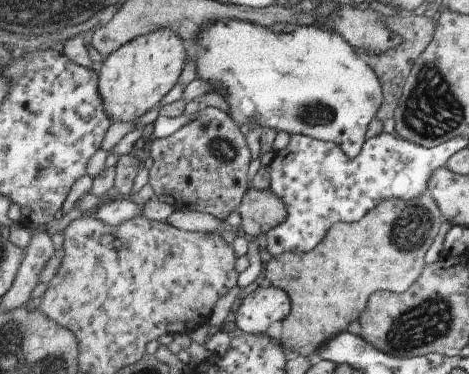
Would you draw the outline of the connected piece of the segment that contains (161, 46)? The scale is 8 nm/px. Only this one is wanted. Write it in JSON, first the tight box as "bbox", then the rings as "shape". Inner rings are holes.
{"bbox":[101,26,189,122],"shape":[[[164,26],[163,29],[129,41],[112,56],[101,60],[101,97],[112,122],[135,121],[156,108],[157,103],[177,85],[188,59],[189,46],[181,33]]]}

